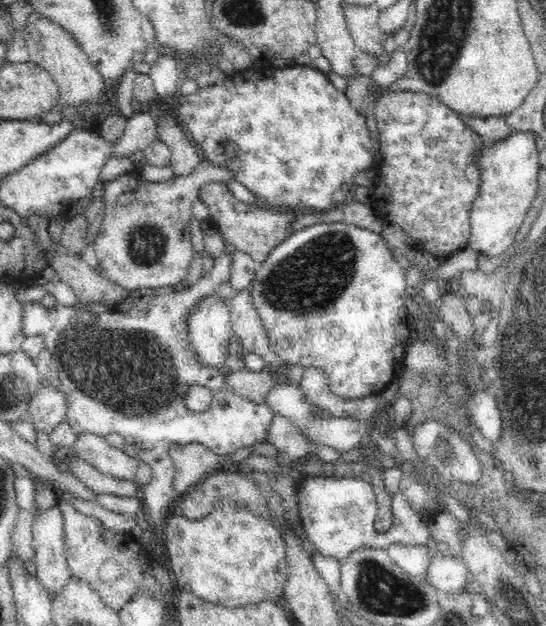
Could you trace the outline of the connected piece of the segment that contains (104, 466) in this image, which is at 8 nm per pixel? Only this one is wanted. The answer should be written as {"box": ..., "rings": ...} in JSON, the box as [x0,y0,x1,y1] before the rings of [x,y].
{"box":[72,433,139,483],"rings":[[[82,433],[74,441],[72,450],[76,452],[77,457],[93,465],[100,473],[137,483],[135,475],[139,459],[134,459],[123,450],[110,446],[104,437]]]}

